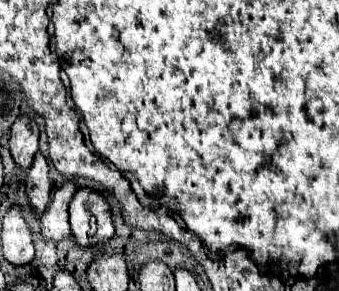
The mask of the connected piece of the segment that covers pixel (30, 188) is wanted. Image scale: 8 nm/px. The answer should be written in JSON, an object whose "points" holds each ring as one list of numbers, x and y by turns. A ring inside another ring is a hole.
{"points":[[36,152,36,158,28,170,26,176,26,194,30,198,32,208,42,214,50,202,50,192,52,192,52,182,48,176,48,162,42,156,42,152]]}

